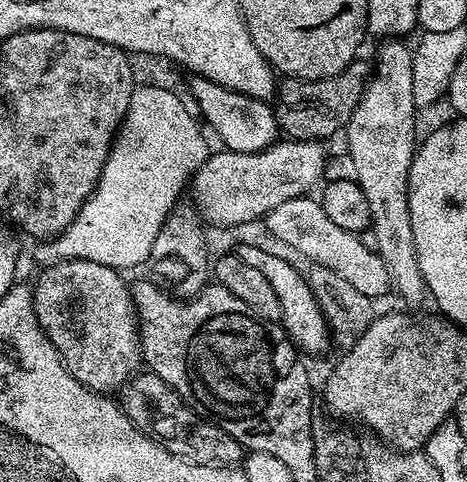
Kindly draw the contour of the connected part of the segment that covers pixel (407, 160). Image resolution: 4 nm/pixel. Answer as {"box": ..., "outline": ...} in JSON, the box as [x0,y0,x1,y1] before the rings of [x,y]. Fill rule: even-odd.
{"box":[343,41,427,307],"outline":[[[385,41],[380,46],[377,67],[375,63],[363,97],[349,119],[349,126],[344,128],[343,136],[349,142],[352,178],[363,189],[363,197],[367,197],[372,246],[387,265],[395,295],[397,291],[407,306],[417,307],[427,299],[427,288],[419,269],[409,208],[411,161],[419,146],[416,119],[419,108],[412,95],[414,52],[405,41]]]}

